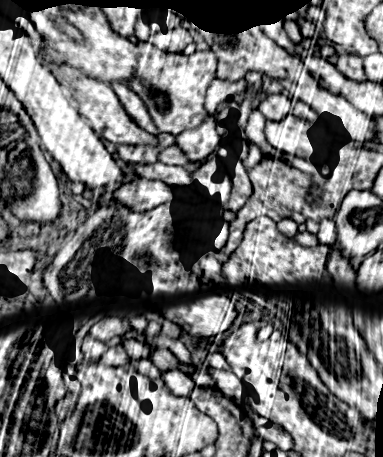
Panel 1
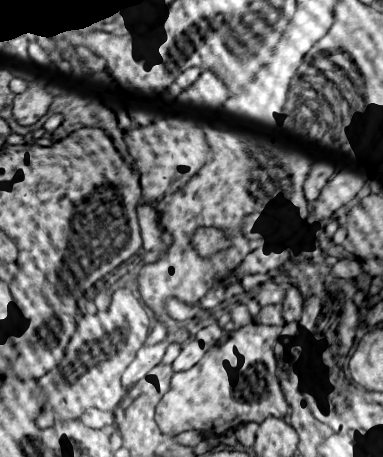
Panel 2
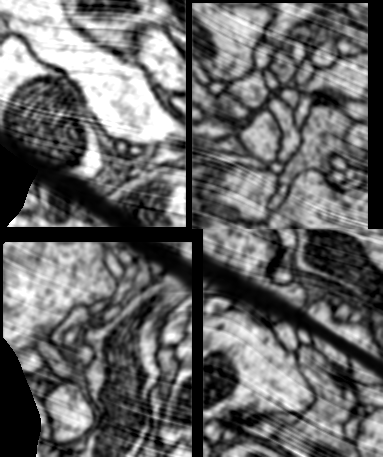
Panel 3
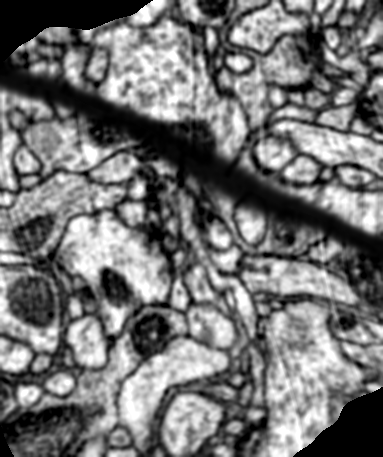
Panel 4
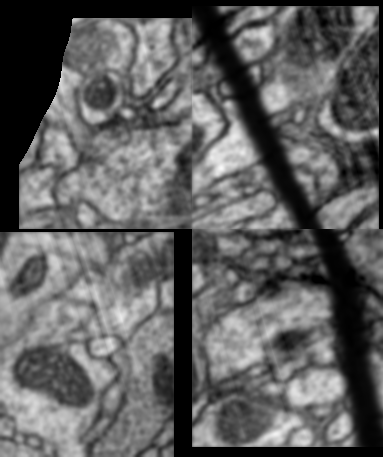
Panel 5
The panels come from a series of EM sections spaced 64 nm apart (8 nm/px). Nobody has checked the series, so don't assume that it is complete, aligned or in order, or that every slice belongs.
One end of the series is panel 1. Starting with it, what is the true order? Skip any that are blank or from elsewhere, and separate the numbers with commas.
1, 3, 2, 4, 5

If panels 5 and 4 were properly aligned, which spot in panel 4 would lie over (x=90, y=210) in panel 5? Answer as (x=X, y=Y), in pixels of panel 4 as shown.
(x=103, y=71)

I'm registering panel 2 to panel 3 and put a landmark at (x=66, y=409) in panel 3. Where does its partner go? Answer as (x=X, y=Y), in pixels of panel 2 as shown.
(x=379, y=356)

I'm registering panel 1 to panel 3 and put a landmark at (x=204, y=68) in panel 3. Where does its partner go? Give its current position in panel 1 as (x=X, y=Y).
(x=157, y=121)

